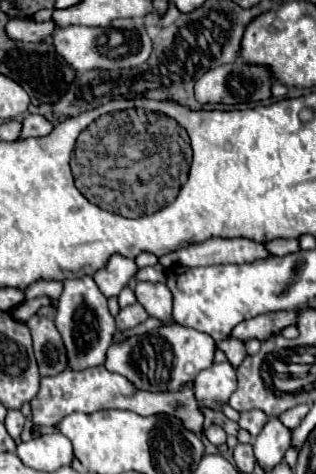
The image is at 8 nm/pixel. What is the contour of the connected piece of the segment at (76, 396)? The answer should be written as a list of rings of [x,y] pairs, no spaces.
[[[91,367],[85,371],[65,369],[65,371],[61,371],[61,375],[43,377],[41,389],[33,397],[31,407],[33,407],[33,427],[55,425],[63,417],[71,415],[73,411],[93,413],[93,411],[101,411],[101,409],[129,409],[143,417],[155,415],[155,413],[175,415],[193,433],[201,435],[201,431],[203,431],[203,413],[193,397],[193,385],[187,385],[185,389],[181,389],[177,393],[147,393],[147,391],[139,391],[137,387],[133,387],[133,383],[129,383],[123,375],[111,373],[105,367]]]

